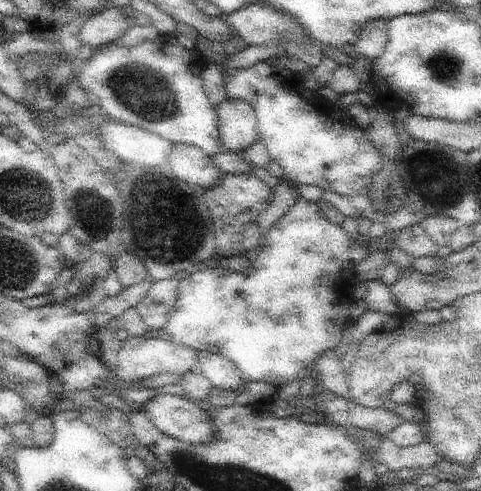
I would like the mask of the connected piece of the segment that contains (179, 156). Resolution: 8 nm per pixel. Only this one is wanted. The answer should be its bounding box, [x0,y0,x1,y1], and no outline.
[168,144,224,190]

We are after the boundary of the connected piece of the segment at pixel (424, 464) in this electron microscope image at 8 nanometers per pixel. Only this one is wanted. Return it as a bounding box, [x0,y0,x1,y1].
[375,436,442,473]

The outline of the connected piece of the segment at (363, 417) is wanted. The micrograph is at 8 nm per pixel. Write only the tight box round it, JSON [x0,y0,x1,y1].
[349,398,405,435]

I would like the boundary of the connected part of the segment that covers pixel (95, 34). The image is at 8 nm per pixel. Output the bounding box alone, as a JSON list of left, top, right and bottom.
[78,6,134,46]

